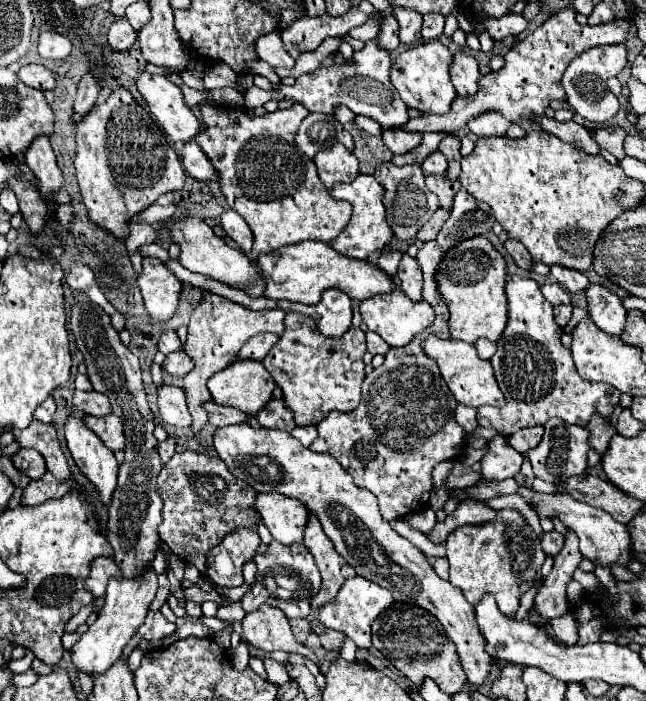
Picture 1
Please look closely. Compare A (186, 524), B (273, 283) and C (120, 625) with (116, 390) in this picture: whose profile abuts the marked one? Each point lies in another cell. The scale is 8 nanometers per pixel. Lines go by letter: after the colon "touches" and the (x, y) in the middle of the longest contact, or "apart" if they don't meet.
A: touches (162, 504)
B: apart
C: touches (136, 574)

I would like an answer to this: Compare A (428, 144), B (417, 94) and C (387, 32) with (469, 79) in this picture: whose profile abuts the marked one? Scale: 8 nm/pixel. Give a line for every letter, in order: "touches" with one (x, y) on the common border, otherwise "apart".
A: apart
B: touches (449, 76)
C: apart

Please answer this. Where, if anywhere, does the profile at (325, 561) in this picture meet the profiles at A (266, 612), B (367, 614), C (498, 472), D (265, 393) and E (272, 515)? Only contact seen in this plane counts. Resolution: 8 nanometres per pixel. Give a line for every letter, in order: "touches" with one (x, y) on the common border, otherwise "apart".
A: apart
B: touches (337, 591)
C: apart
D: apart
E: touches (305, 526)

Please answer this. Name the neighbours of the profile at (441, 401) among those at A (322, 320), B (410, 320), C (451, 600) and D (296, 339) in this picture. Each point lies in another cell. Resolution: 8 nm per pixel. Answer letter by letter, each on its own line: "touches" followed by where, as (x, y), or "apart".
A: apart
B: touches (398, 346)
C: touches (353, 480)
D: touches (348, 410)

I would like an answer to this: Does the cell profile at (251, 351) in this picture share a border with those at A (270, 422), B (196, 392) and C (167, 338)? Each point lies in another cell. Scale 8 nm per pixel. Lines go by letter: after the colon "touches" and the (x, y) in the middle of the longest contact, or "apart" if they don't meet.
A: apart
B: touches (252, 336)
C: apart

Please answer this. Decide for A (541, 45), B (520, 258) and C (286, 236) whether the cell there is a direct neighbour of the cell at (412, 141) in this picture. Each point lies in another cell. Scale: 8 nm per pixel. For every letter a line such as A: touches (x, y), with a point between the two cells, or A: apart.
A: touches (411, 131)
B: apart
C: apart

